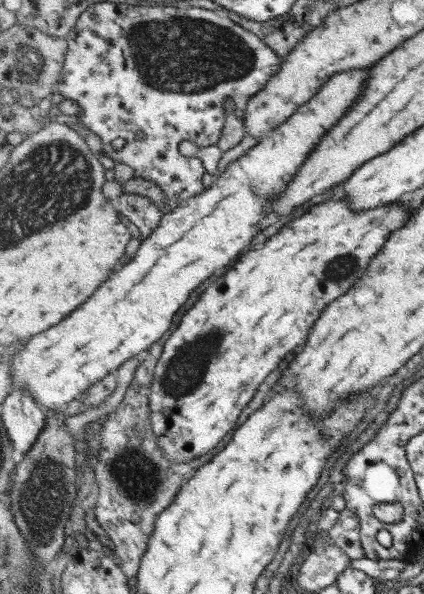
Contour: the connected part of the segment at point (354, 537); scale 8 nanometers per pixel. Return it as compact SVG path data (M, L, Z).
M346 507L339 512L339 518L328 530L328 543L341 548L351 559L366 557L360 539L360 517Z

